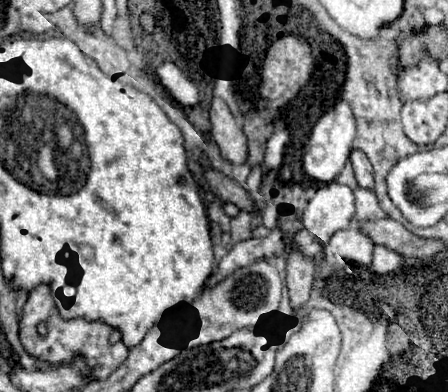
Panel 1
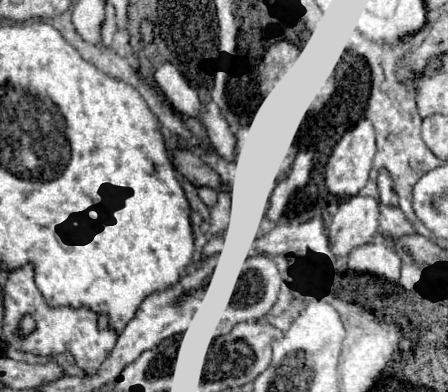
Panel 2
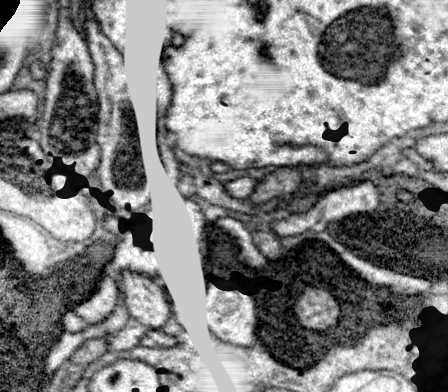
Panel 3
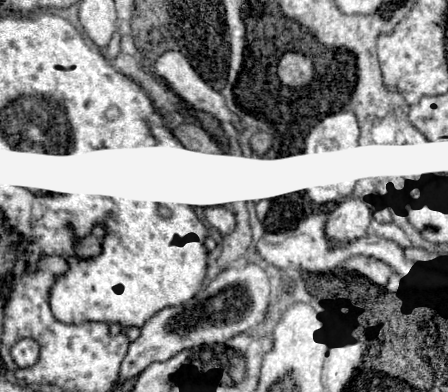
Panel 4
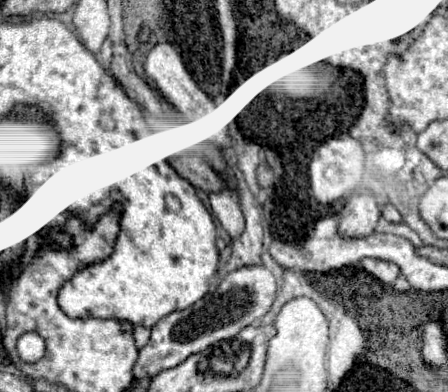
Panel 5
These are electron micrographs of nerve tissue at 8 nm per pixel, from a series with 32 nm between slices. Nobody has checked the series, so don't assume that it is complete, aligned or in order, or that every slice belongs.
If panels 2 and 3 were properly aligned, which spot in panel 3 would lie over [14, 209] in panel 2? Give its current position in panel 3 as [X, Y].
[304, 7]

